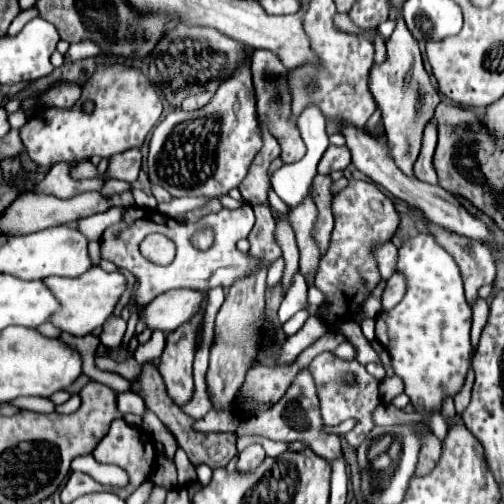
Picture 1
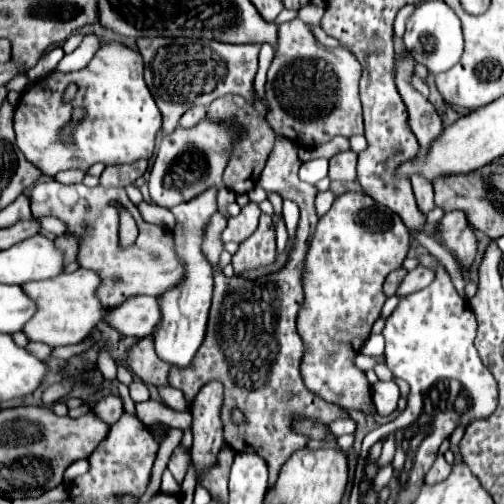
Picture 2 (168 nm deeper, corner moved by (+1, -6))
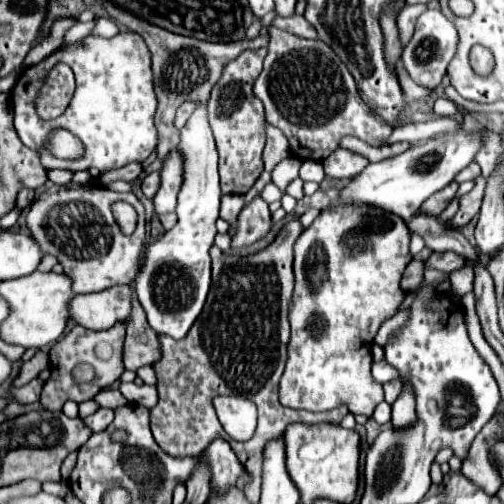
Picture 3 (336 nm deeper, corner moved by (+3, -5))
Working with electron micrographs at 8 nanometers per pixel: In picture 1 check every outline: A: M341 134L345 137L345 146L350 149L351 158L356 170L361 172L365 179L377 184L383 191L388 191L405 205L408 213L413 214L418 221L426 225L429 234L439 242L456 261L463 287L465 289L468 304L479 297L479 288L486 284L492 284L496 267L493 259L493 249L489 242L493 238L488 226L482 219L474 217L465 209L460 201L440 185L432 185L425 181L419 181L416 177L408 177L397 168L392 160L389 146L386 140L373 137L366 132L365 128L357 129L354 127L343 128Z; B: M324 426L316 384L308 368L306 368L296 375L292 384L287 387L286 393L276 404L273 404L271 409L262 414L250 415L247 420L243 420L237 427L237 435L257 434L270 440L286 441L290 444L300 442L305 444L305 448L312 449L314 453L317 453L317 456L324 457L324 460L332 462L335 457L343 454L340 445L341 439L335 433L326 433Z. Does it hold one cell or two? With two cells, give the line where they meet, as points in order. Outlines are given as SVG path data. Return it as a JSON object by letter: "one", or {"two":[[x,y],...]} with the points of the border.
{"A":{"two":[[405,205],[417,207],[433,223],[445,229],[488,244]]},"B":"one"}

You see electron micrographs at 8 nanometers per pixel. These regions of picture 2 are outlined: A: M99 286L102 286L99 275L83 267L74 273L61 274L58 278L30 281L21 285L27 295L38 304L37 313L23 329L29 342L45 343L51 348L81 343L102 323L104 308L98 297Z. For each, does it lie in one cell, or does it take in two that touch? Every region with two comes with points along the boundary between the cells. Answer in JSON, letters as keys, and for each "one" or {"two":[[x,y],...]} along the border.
{"A":"one"}

